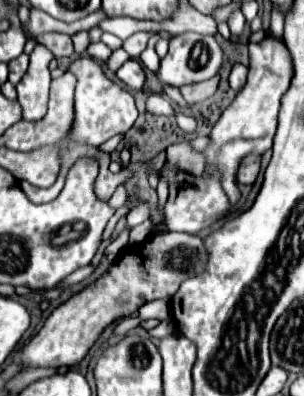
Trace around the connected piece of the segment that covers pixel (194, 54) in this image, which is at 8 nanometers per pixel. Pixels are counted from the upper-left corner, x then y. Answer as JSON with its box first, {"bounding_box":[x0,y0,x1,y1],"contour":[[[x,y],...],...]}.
{"bounding_box":[158,32,222,88],"contour":[[[184,32],[184,34],[178,34],[178,36],[170,38],[170,52],[160,62],[158,78],[160,78],[162,84],[172,84],[172,86],[180,88],[184,84],[210,80],[212,76],[218,74],[220,66],[222,66],[222,48],[220,48],[220,44],[216,42],[214,36]]]}

